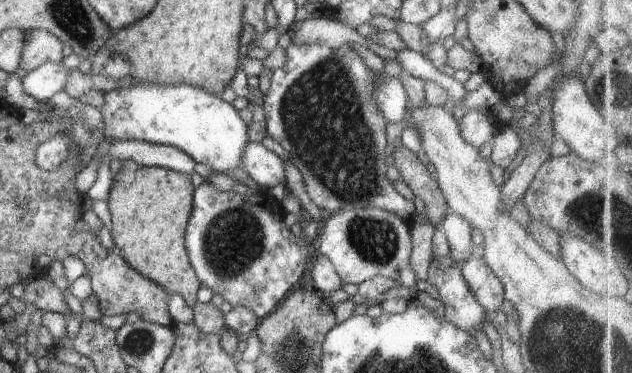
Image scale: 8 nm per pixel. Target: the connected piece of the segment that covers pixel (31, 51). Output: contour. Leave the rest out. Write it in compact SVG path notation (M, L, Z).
M34 29L24 30L24 32L26 32L26 42L22 48L22 60L20 60L18 68L30 72L41 64L62 61L64 58L63 44L59 38L46 30Z

